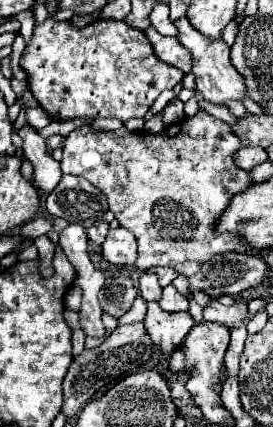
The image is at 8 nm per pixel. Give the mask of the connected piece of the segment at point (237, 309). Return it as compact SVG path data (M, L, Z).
M212 298L208 302L208 306L204 306L204 320L206 322L218 322L224 326L234 326L234 324L240 324L246 316L248 316L248 312L246 312L244 300L238 300L232 306L224 306L216 298Z

